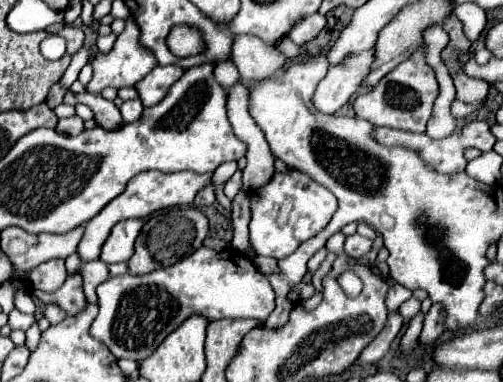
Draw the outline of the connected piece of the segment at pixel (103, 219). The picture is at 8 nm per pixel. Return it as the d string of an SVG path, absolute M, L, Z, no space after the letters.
M149 170L149 172L141 172L139 176L131 178L125 192L121 192L111 204L107 204L107 208L103 208L103 212L99 212L99 216L95 216L95 220L91 220L91 224L85 226L85 236L77 250L81 260L87 262L87 260L99 258L99 250L101 250L103 242L107 240L111 228L117 222L129 220L129 218L147 218L149 214L153 214L161 208L169 208L169 206L177 206L177 204L191 204L195 194L207 184L211 184L211 176L193 174L193 172L163 174L159 170Z

